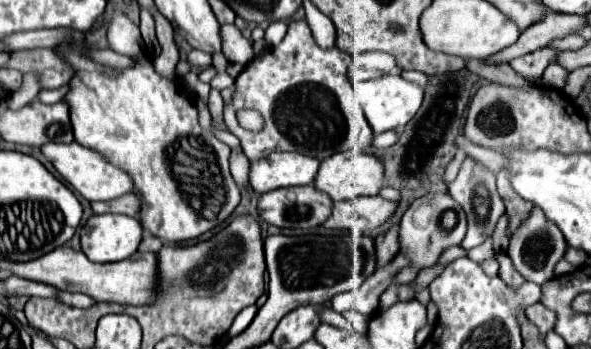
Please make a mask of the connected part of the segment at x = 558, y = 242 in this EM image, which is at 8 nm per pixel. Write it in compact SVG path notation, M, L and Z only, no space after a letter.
M533 206L531 214L529 214L529 220L525 220L525 224L521 224L521 228L517 228L517 232L513 232L513 236L509 240L507 254L513 260L517 272L525 280L535 282L535 284L545 284L555 276L553 268L565 256L567 248L569 246L565 244L565 238L561 236L561 230L555 224L549 224L549 220L545 220L545 214L537 206Z

